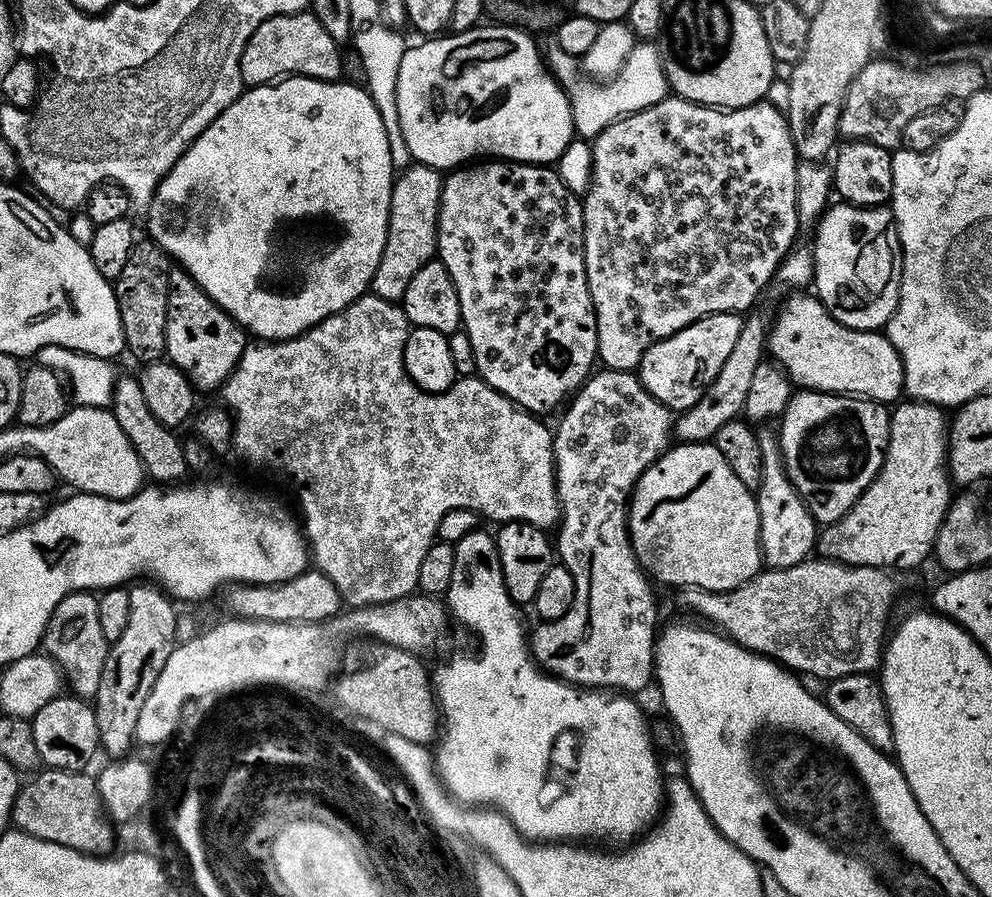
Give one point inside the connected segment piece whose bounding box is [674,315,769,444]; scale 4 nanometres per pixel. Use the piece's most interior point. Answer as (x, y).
(724, 400)

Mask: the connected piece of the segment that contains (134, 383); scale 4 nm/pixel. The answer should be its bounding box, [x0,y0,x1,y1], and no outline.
[110,375,190,482]

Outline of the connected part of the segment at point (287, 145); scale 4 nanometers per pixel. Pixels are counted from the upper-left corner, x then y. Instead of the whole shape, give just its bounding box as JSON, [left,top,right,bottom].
[146,76,394,341]

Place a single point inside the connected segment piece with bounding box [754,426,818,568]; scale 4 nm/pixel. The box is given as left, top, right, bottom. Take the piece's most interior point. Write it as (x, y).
(788, 533)

